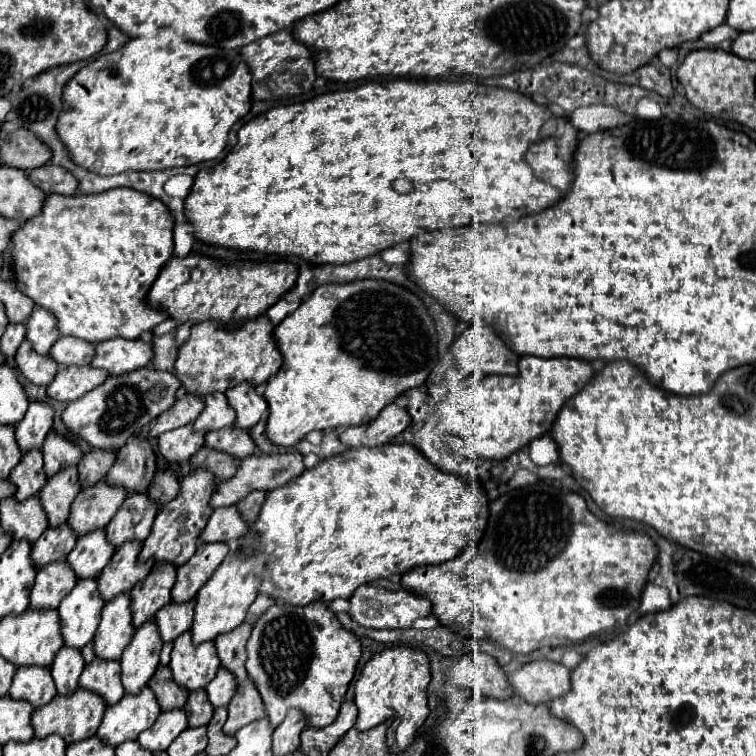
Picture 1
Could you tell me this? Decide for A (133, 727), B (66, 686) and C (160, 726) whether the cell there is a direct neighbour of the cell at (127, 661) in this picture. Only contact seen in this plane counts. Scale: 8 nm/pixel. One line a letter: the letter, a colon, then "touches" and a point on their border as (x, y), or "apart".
A: touches (136, 693)
B: apart
C: apart

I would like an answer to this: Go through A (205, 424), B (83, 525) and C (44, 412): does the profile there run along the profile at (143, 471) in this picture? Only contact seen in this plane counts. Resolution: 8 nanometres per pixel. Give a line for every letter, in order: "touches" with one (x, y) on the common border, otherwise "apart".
A: apart
B: touches (115, 486)
C: apart

